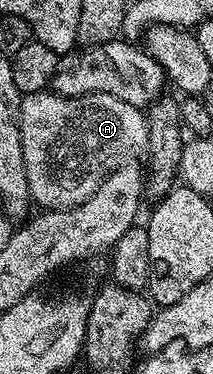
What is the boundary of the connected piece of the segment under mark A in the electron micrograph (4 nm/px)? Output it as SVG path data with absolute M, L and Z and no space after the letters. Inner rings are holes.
M53 90L27 92L22 97L19 118L23 139L24 165L27 171L31 201L42 210L60 212L63 208L80 206L102 181L133 152L150 143L147 113L141 107L129 105L112 94L92 93L82 97L60 97Z

